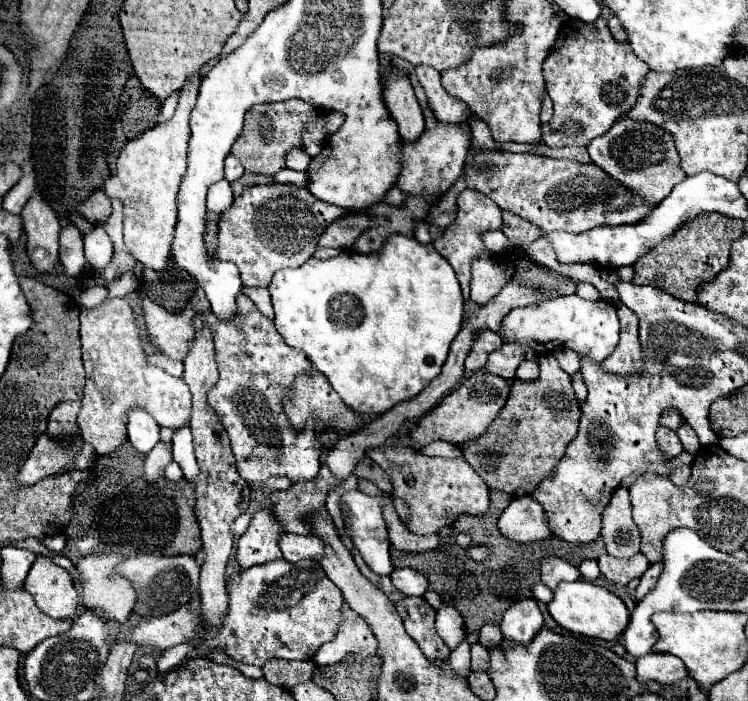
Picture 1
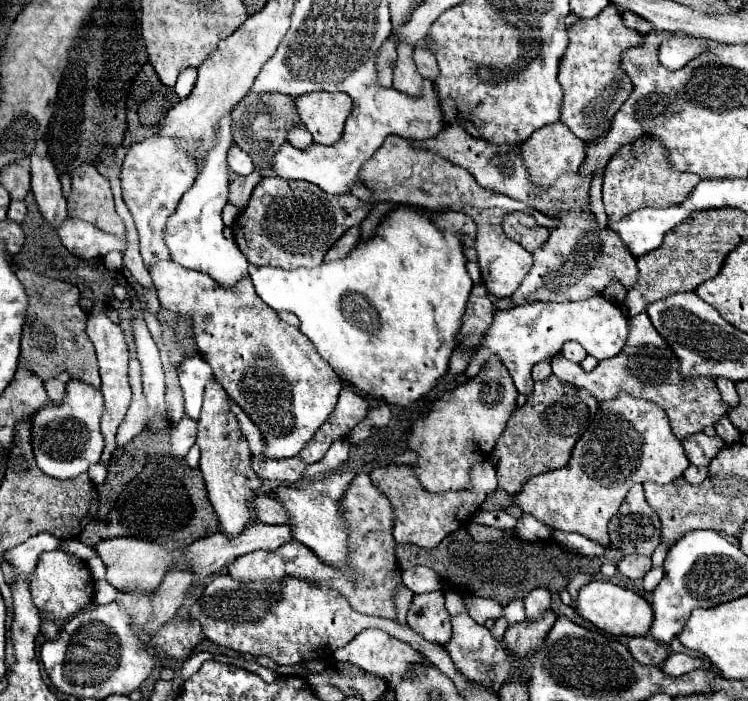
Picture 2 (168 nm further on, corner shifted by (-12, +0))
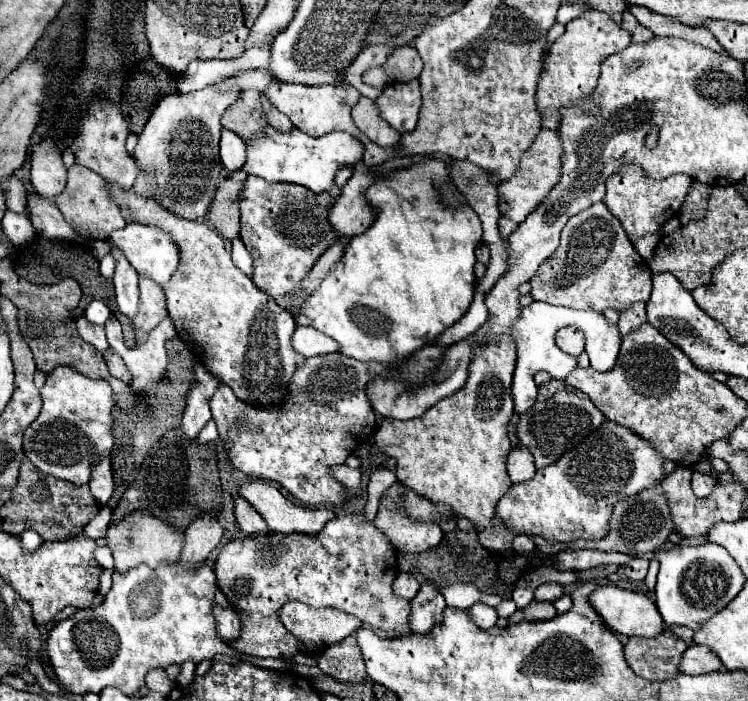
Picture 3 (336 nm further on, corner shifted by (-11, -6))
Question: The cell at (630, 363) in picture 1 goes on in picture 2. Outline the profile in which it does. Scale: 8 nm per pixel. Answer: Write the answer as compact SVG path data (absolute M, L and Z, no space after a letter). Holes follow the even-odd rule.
M646 312L630 318L628 340L618 356L598 362L598 366L592 372L584 372L580 364L570 362L562 354L558 354L556 358L552 358L552 372L564 382L588 390L600 402L612 400L620 392L654 402L670 418L672 432L676 434L678 440L684 440L686 436L702 432L706 426L714 426L724 414L732 410L732 406L722 402L722 396L712 378L698 376L692 380L684 380L680 376L680 368L674 352L668 350L666 340L656 332ZM644 348L658 348L658 350L644 350Z

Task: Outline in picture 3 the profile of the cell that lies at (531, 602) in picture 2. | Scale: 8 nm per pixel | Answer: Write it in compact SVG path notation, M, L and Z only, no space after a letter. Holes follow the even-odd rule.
M541 584L535 590L537 602L555 602L561 596L563 596L563 586L559 586L559 584Z

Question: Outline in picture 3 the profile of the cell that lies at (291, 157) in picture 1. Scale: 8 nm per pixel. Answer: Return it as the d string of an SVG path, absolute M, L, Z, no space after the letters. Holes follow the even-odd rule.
M263 96L263 108L265 108L265 114L267 114L269 124L271 124L277 132L289 134L289 132L293 132L293 130L295 130L295 126L291 124L291 120L289 120L285 114L281 114L275 106L271 106L271 102L267 102L267 98L265 98L265 96Z

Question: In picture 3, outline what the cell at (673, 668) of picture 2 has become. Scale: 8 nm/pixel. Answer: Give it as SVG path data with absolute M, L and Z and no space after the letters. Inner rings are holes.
M689 646L679 662L679 672L683 674L709 674L709 672L717 672L723 670L723 664L719 662L719 658L715 658L715 654L711 654L711 650L707 650L705 646Z

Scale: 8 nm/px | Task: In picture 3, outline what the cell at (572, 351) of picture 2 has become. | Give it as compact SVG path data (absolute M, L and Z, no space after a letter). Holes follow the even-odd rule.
M563 328L563 330L559 330L559 334L557 334L557 346L563 350L563 352L567 352L567 354L571 354L573 358L577 358L581 352L583 352L583 346L585 346L585 342L583 342L583 334L579 334L579 330L575 330L575 328Z

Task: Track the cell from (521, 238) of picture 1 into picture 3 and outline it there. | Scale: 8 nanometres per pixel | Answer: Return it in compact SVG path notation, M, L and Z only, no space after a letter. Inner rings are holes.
M501 216L501 218L499 218L499 232L501 232L501 238L507 240L509 234L513 234L513 230L517 230L517 226L519 226L517 222L509 220L507 216Z

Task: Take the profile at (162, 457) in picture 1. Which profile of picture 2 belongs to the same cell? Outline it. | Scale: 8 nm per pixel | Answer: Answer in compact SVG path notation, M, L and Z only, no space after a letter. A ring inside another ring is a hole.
M184 416L178 424L172 426L172 432L170 432L172 456L184 458L194 442L196 442L196 420L188 420L188 416Z

